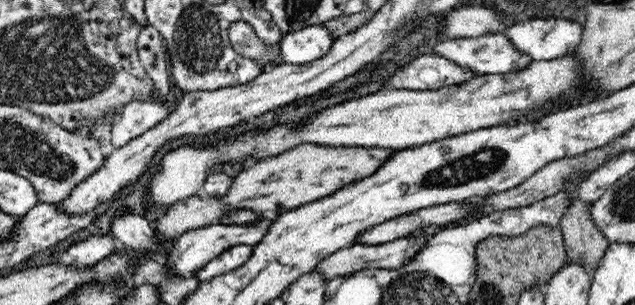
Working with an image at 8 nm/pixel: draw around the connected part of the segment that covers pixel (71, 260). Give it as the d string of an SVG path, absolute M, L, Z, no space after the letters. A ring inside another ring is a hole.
M96 235L87 237L83 241L77 241L66 249L59 258L63 265L70 265L75 269L85 269L101 263L107 255L113 253L120 247L119 242L113 235Z

